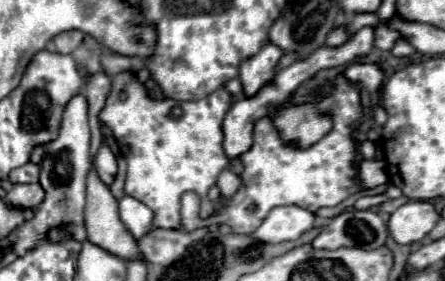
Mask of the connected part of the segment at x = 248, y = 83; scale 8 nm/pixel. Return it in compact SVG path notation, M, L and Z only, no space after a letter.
M265 44L261 48L259 54L255 54L253 58L245 60L241 64L241 70L239 70L239 80L243 84L243 90L245 90L245 96L253 96L257 94L257 90L261 86L265 86L267 82L273 80L275 76L275 66L277 66L277 60L283 56L283 50L275 44Z

